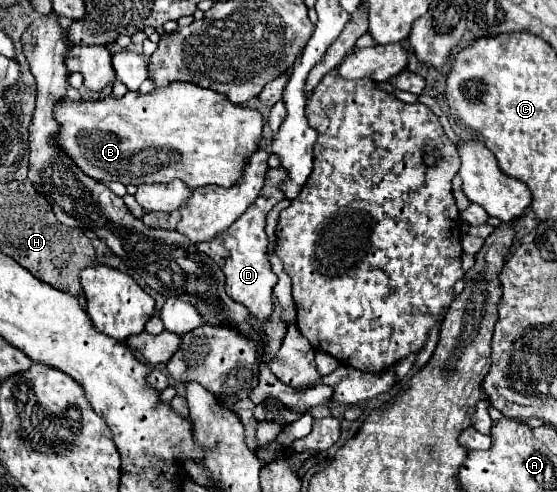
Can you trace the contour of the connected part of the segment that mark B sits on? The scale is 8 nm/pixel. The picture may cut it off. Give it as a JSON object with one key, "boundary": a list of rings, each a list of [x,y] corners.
{"boundary":[[[170,83],[168,87],[162,87],[160,91],[154,89],[152,93],[140,95],[134,91],[128,91],[124,97],[114,99],[114,97],[106,97],[104,101],[62,101],[56,105],[54,109],[54,117],[60,123],[60,133],[58,133],[58,143],[60,147],[74,159],[74,163],[92,179],[96,181],[120,181],[124,185],[142,185],[142,183],[170,183],[174,179],[184,181],[190,189],[194,187],[202,187],[202,185],[220,185],[220,187],[234,187],[242,181],[242,173],[248,165],[248,159],[258,151],[260,141],[262,141],[262,127],[264,127],[264,119],[262,113],[250,107],[242,107],[242,105],[234,105],[232,101],[226,101],[226,97],[222,97],[222,93],[214,93],[210,89],[202,89],[194,83]]]}

